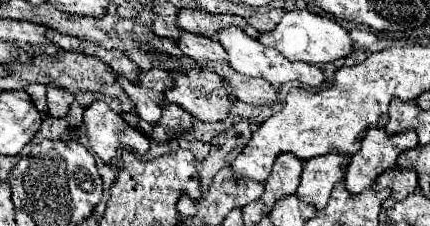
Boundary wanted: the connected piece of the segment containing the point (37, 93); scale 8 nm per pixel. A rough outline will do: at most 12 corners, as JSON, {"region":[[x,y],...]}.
{"region":[[33,84],[27,88],[39,112],[47,114],[45,86]]}

